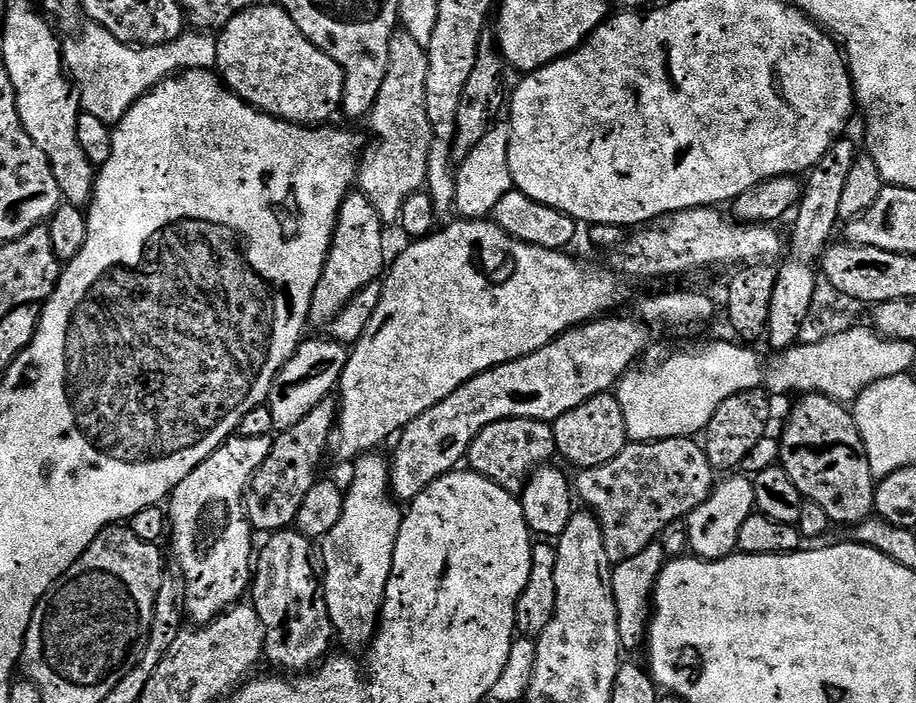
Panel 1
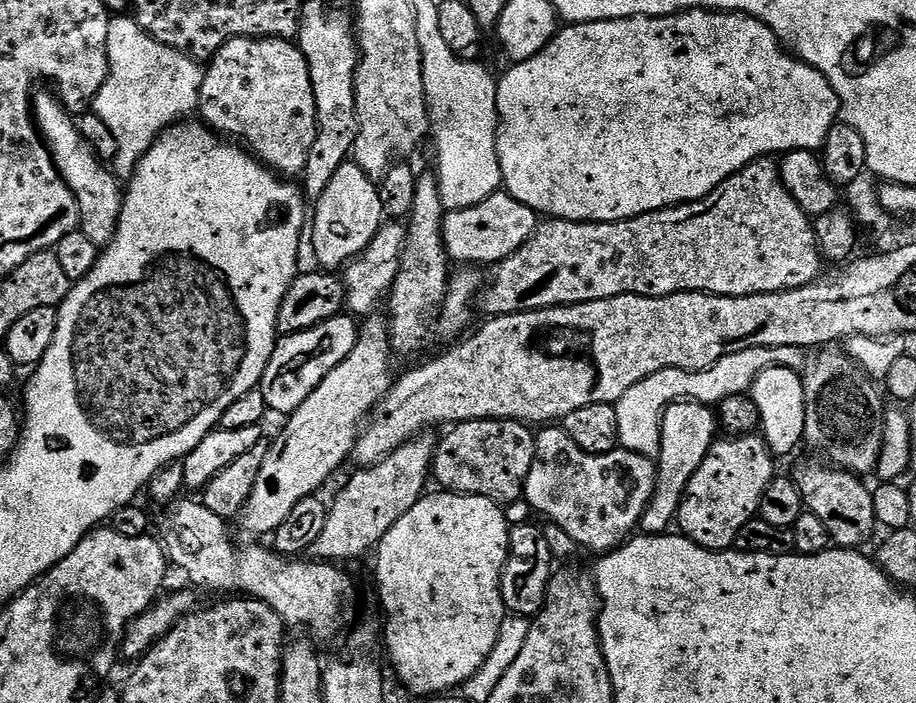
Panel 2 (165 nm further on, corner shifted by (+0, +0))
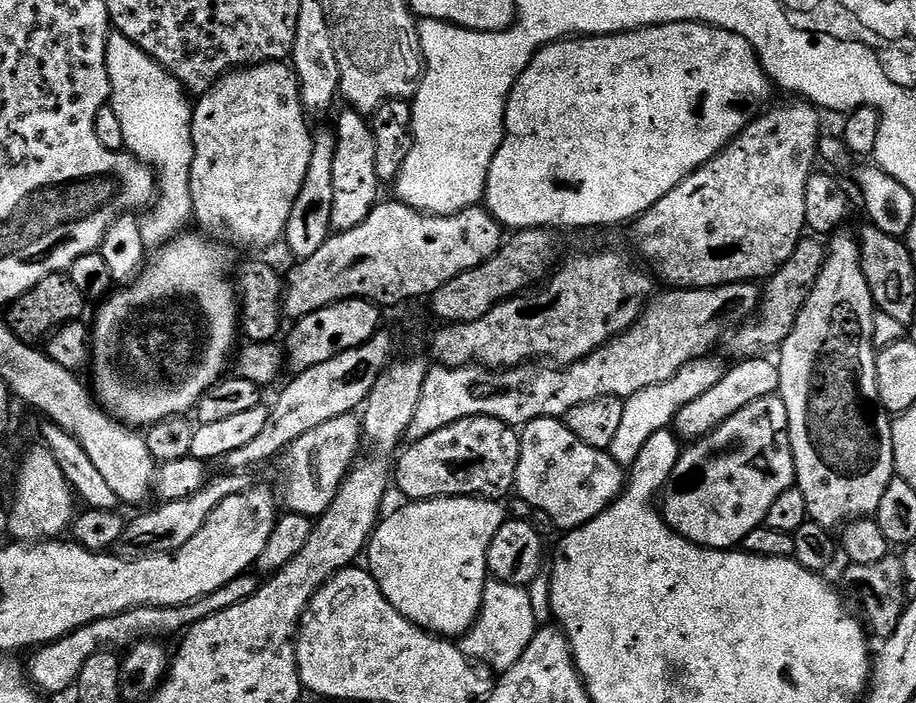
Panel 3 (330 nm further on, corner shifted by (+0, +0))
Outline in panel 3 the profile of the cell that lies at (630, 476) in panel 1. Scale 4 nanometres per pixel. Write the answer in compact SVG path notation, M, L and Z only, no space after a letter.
M547 416L523 425L515 495L520 495L542 515L549 516L563 530L581 528L586 522L598 518L602 510L620 497L625 483L625 469L612 457L611 451L586 446L578 434L564 425L563 419Z

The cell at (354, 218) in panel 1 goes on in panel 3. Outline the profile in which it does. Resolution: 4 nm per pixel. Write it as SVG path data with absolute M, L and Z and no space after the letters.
M347 110L336 120L336 154L334 156L334 210L332 226L345 232L362 222L376 209L382 185L376 173L376 134L367 119L355 110Z

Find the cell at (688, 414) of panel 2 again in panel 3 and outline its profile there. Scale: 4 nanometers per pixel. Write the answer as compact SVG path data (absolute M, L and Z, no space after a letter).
M767 357L737 361L729 367L718 385L696 398L694 402L687 403L673 420L672 426L677 437L684 442L695 442L708 436L726 418L732 417L745 406L753 404L764 397L775 395L780 389L780 370Z

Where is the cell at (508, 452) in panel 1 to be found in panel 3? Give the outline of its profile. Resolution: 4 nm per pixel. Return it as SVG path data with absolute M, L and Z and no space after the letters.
M471 416L462 418L450 426L428 436L422 436L411 441L408 449L405 447L399 453L394 464L394 484L400 487L400 492L409 501L437 500L443 496L474 496L486 500L499 501L500 496L511 493L516 487L516 471L520 457L520 432L513 425L489 416Z

